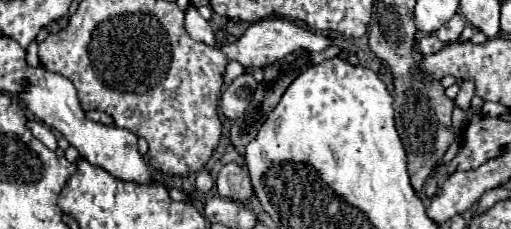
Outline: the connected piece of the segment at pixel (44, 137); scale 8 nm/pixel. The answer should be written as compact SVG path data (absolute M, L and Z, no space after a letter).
M28 120L28 128L30 128L30 132L32 132L38 140L42 140L50 150L56 150L56 136L52 134L50 128L46 128L44 124L40 124L40 122L36 122L36 120Z

